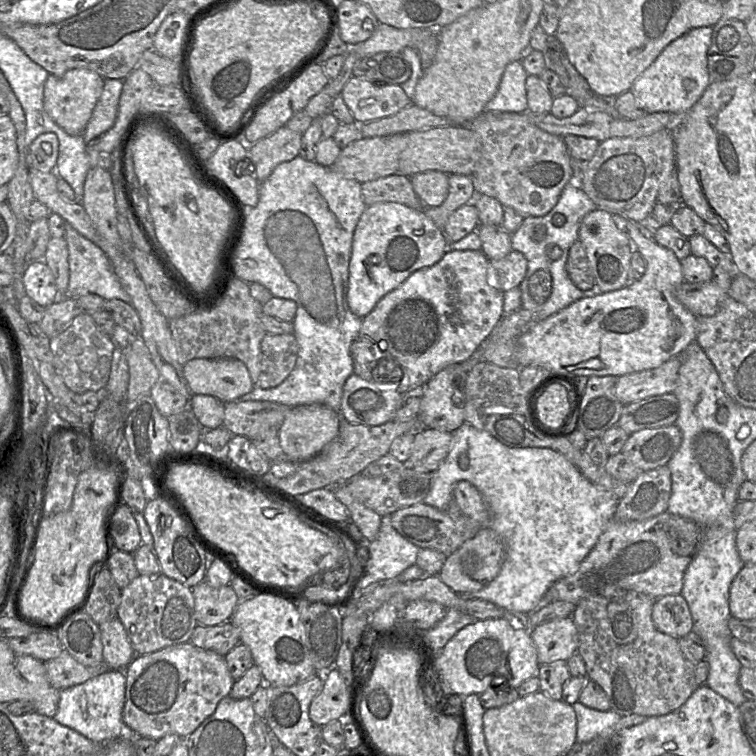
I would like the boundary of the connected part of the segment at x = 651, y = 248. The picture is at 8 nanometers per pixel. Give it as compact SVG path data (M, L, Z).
M613 215L613 221L617 225L617 227L632 242L634 250L639 251L642 254L643 258L645 259L646 270L643 276L637 281L633 281L631 283L628 282L627 285L620 290L605 292L605 293L596 291L596 294L594 294L593 296L583 297L571 303L567 307L558 311L557 313L553 314L552 316L532 324L523 334L521 334L516 339L515 360L519 368L526 367L529 365L538 365L538 366L545 367L551 373L565 374L565 375L571 375L575 377L577 376L621 377L623 375L657 368L661 366L663 363L672 359L673 357L681 356L681 352L684 351L691 343L696 341L697 317L693 315L690 311L688 311L678 301L675 295L675 291L677 287L684 282L681 262L678 260L678 258L675 256L675 254L671 250L660 246L653 239L649 239L645 237L639 229L639 222L629 220L620 215Z

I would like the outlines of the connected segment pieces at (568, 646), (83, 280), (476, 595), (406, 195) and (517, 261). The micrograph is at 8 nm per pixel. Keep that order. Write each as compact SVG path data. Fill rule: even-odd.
M572 617L556 618L530 629L540 665L567 661L578 650L579 635Z
M65 222L65 240L68 245L69 283L65 296L60 298L76 299L88 293L97 294L104 300L119 299L132 305L130 296L114 273L112 264L106 254L92 241L81 235L69 223Z
M466 421L451 434L451 448L432 474L430 490L423 502L447 511L456 484L461 480L469 481L482 494L490 513L489 525L483 527L491 527L500 535L506 549L501 570L493 581L481 590L458 594L464 600L481 599L492 602L506 609L509 614L529 614L553 583L578 570L613 520L620 499L612 491L592 483L573 463L550 448L510 448L487 431L481 431Z
M401 174L361 183L361 194L366 207L380 202L396 202L419 210L425 207L414 192L410 177Z
M511 251L505 257L498 260L489 260L488 283L505 292L519 287L525 277L527 260L518 251Z

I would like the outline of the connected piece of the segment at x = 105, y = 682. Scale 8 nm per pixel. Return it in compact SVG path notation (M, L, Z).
M109 670L82 684L60 690L58 709L54 719L87 739L107 743L128 734L122 719L125 703L126 675L123 670Z

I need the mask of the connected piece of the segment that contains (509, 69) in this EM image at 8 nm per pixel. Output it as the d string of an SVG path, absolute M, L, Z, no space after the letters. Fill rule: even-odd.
M522 61L508 64L502 75L495 96L486 104L488 112L528 112L526 80L528 73Z

